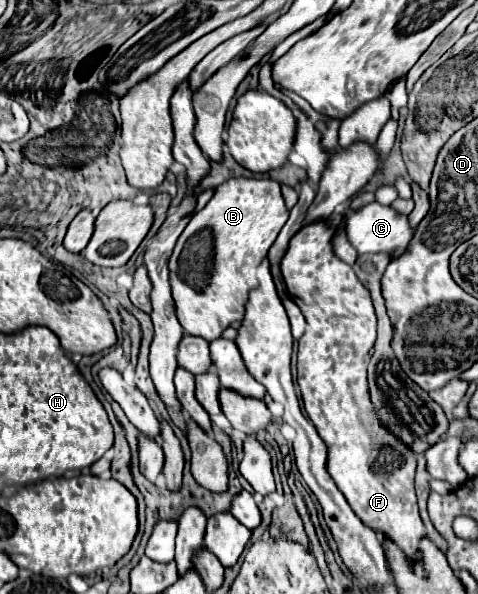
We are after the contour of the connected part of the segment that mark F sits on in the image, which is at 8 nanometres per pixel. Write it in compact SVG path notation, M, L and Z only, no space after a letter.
M326 221L304 225L288 245L286 255L282 257L282 277L292 295L294 303L300 307L306 317L306 331L298 339L298 385L304 401L304 409L308 419L314 423L318 435L324 439L328 447L328 473L334 479L336 487L342 491L352 511L374 529L380 537L398 543L406 557L410 559L414 571L426 575L422 569L422 557L418 551L418 543L426 537L424 523L418 515L416 493L414 493L414 469L416 457L410 449L406 449L394 435L386 433L374 421L374 409L366 395L366 367L376 339L376 315L372 307L372 299L368 289L356 279L350 265L336 257L332 249L334 227Z

